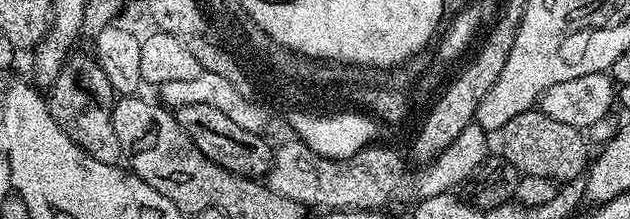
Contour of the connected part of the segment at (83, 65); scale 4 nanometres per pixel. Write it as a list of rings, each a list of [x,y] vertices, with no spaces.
[[[69,58],[60,70],[60,76],[52,82],[52,96],[48,95],[46,99],[48,111],[62,129],[62,133],[66,133],[66,137],[70,137],[74,145],[78,145],[86,154],[94,157],[94,161],[119,164],[122,156],[112,120],[112,85],[95,58],[76,58]]]

